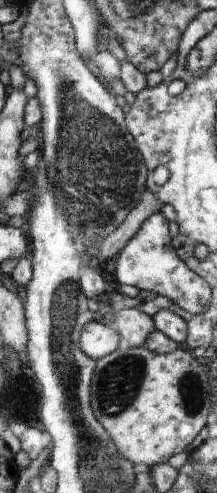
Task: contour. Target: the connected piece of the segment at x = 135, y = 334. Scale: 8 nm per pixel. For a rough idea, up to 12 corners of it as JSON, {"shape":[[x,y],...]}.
{"shape":[[139,309],[113,310],[113,325],[134,348],[155,331],[154,319]]}

